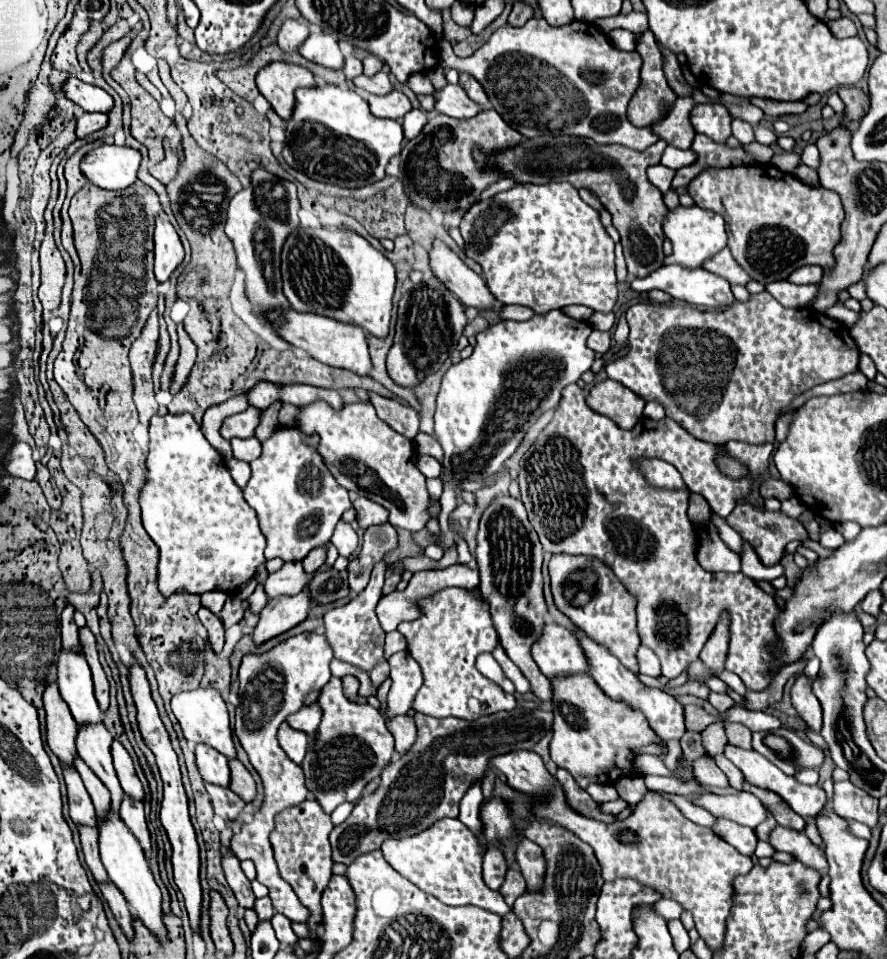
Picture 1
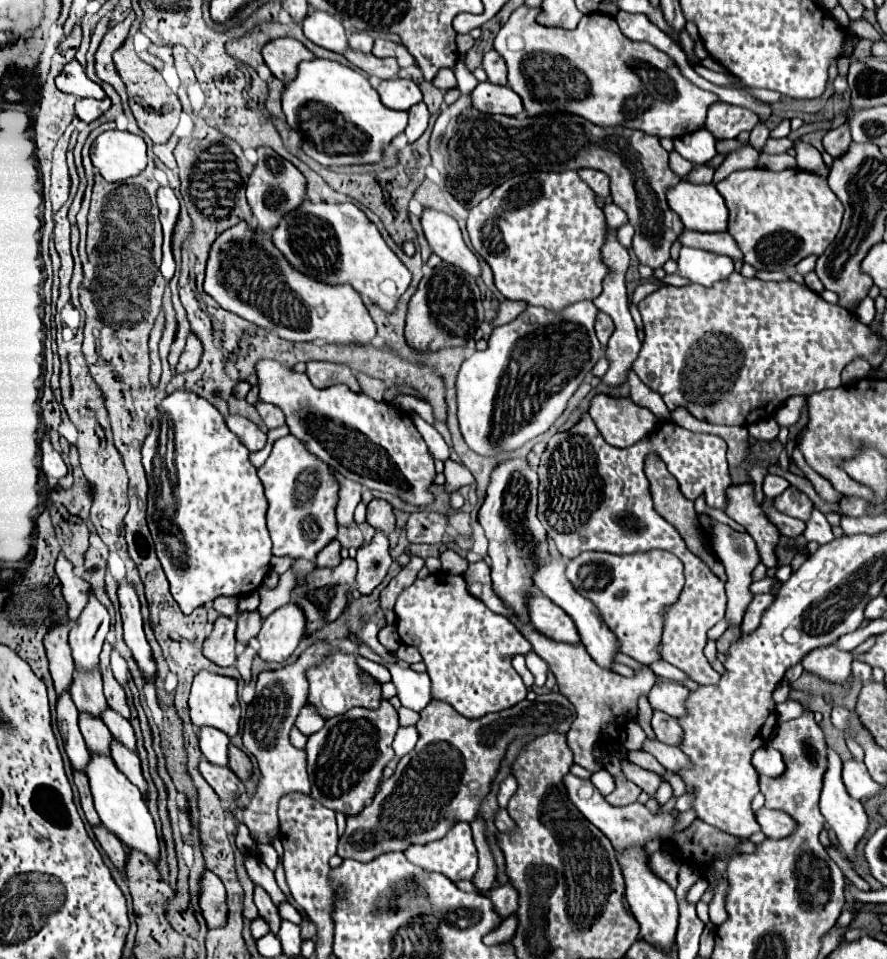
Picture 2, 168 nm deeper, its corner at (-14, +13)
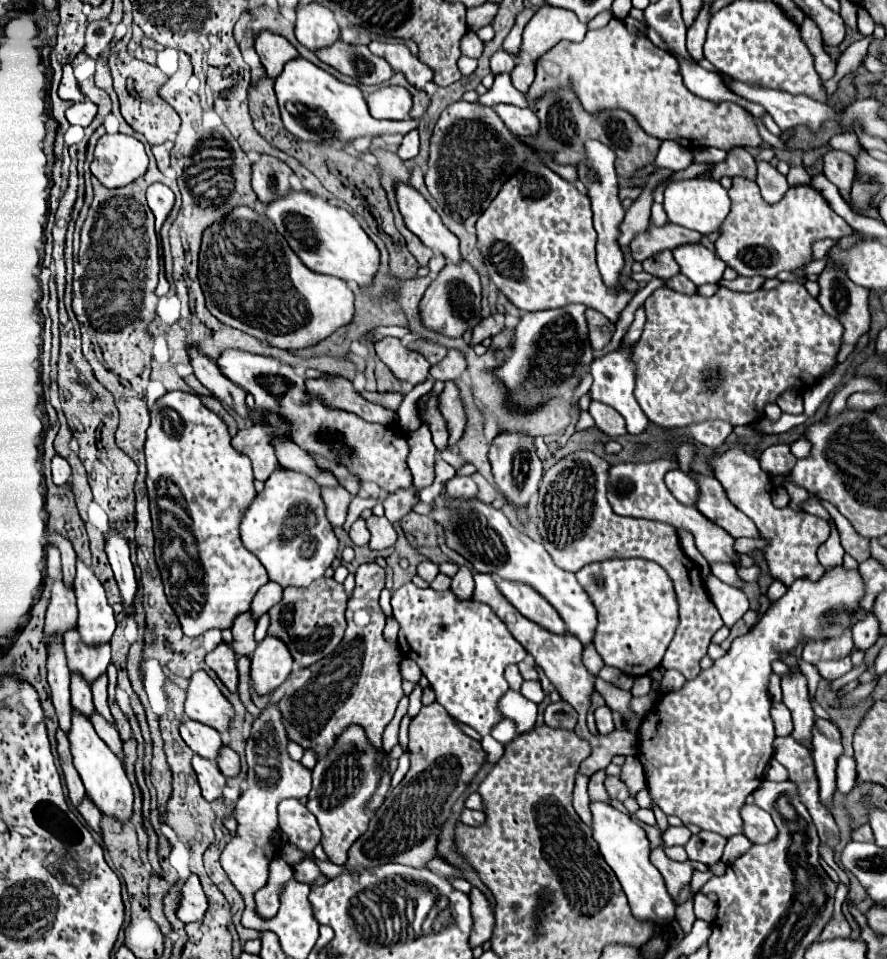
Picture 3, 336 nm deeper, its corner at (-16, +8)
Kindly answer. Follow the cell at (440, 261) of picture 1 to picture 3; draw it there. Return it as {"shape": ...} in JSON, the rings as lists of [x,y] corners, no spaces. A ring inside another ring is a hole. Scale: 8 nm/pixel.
{"shape":[[[396,182],[394,188],[396,188],[398,210],[408,230],[414,232],[424,246],[442,252],[450,262],[458,264],[462,260],[458,238],[442,224],[440,216],[426,202],[426,198],[410,184],[404,184],[404,182]]]}

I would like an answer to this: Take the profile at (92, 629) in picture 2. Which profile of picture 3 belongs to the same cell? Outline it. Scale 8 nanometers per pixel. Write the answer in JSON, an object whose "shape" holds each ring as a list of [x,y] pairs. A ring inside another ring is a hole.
{"shape":[[[78,558],[74,592],[78,600],[78,632],[86,644],[108,642],[114,634],[114,612],[106,602],[104,586],[94,572]]]}

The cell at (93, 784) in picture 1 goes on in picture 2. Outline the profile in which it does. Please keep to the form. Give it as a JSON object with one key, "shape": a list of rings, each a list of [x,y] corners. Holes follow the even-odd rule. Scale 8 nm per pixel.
{"shape":[[[80,715],[80,731],[84,735],[84,741],[92,753],[106,753],[110,757],[110,737],[112,733],[104,725],[102,719]]]}

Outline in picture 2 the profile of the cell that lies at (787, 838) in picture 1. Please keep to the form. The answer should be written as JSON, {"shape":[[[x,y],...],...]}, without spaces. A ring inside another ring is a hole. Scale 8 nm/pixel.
{"shape":[[[766,807],[756,813],[756,819],[758,819],[758,823],[762,825],[762,831],[764,831],[770,839],[788,837],[788,835],[798,827],[796,821],[794,821],[788,813],[772,811],[772,809],[766,809]]]}

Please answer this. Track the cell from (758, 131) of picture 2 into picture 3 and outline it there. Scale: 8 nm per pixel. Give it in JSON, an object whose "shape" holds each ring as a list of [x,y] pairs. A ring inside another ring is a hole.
{"shape":[[[758,162],[758,176],[756,176],[756,184],[760,188],[762,198],[768,204],[776,204],[780,202],[780,198],[784,198],[786,190],[790,188],[786,182],[786,176],[782,176],[776,168],[772,168],[768,162]]]}

